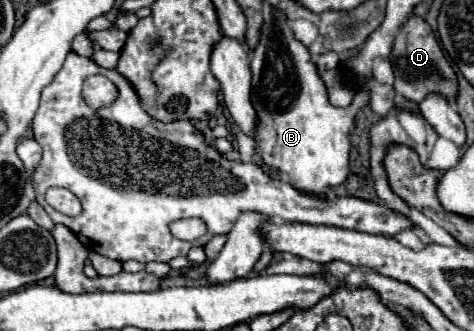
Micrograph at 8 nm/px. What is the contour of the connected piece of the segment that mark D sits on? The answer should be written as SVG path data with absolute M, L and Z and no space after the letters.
M408 17L408 21L400 27L400 31L394 39L390 61L392 61L394 77L396 77L394 89L396 89L396 93L404 95L408 101L420 103L422 97L426 97L426 93L442 93L442 97L446 97L446 101L450 101L458 95L456 73L450 67L450 63L446 61L432 27L422 17Z

